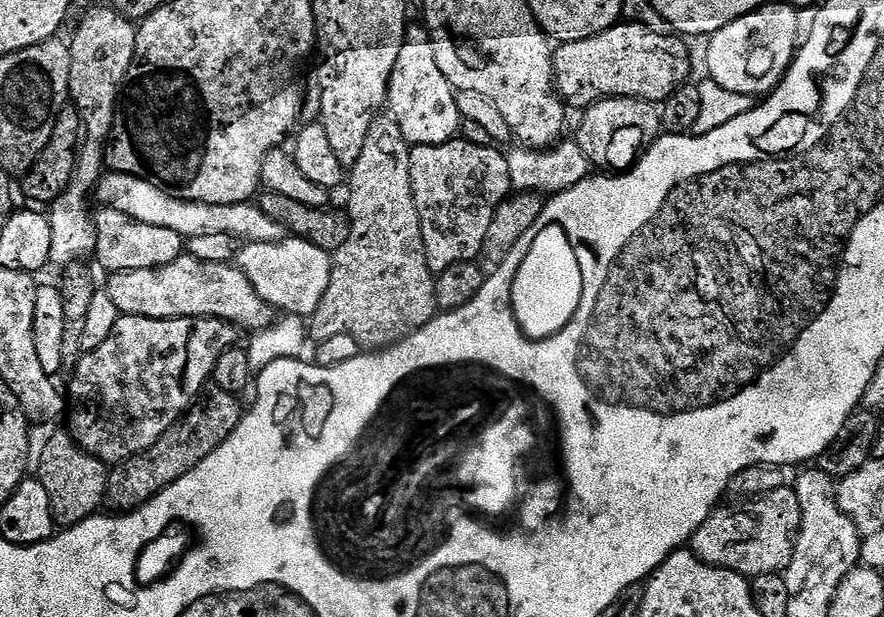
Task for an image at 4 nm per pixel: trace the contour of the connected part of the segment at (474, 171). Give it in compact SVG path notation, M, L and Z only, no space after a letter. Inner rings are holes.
M453 138L444 144L417 144L412 148L412 153L410 154L410 182L412 183L412 193L414 194L414 202L416 203L418 218L420 219L422 242L424 243L426 258L432 273L439 274L444 272L448 267L454 266L456 263L475 261L483 253L484 243L486 242L486 230L490 230L490 222L494 222L494 214L513 191L507 155L503 151L500 153L496 148L499 147L474 145L463 138Z

